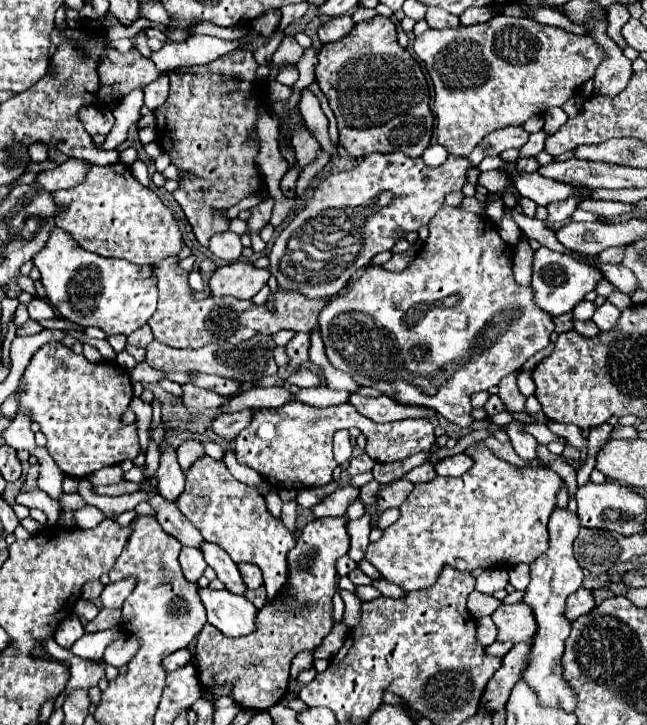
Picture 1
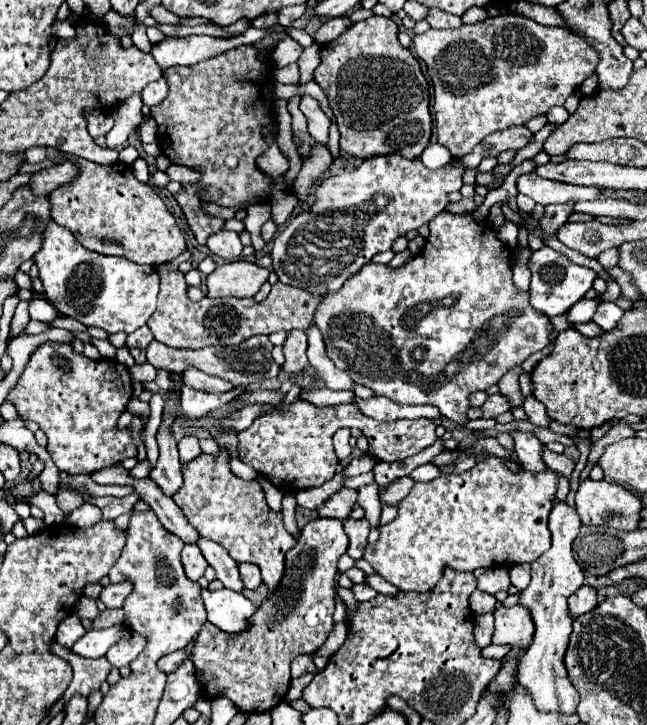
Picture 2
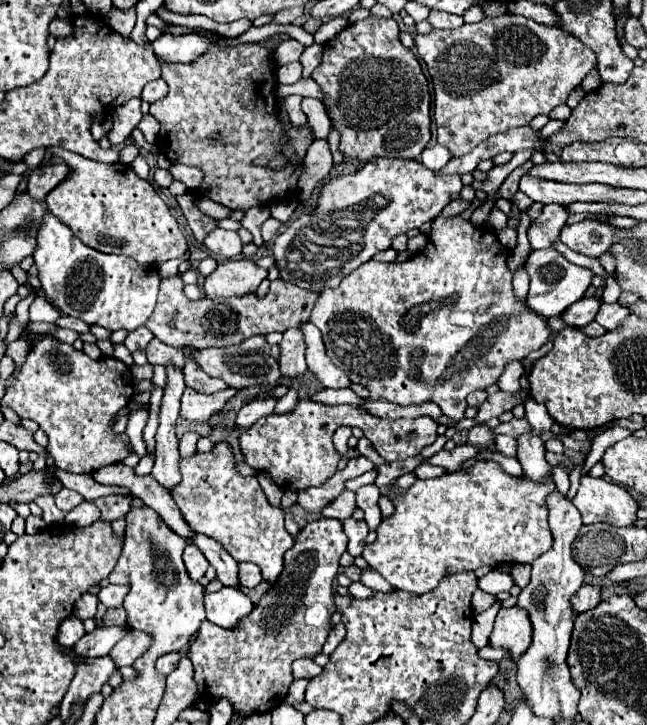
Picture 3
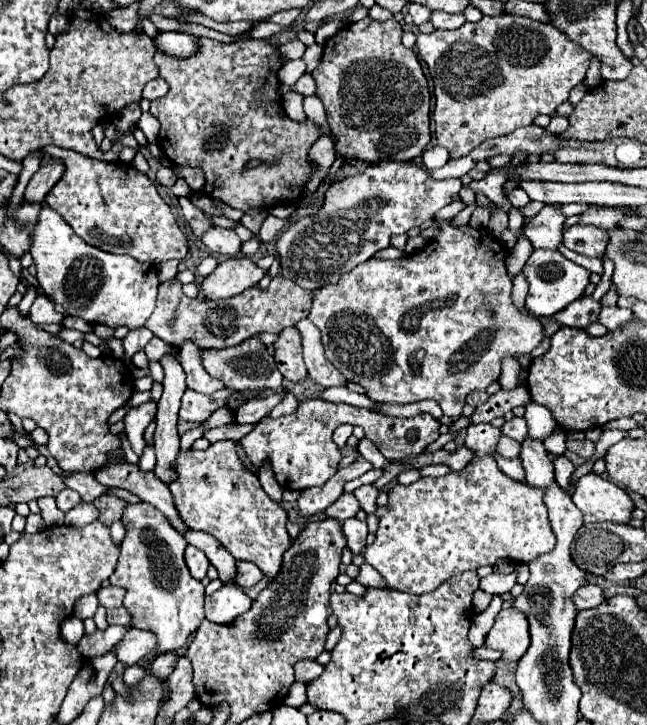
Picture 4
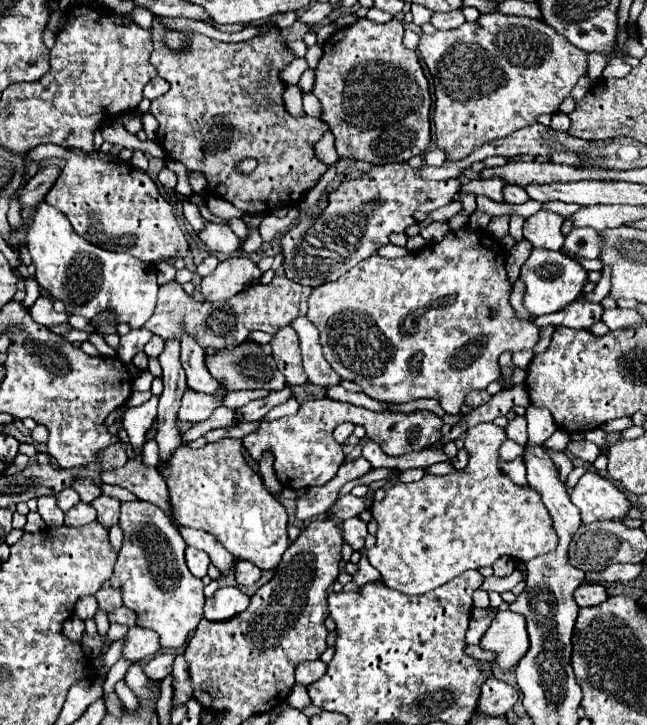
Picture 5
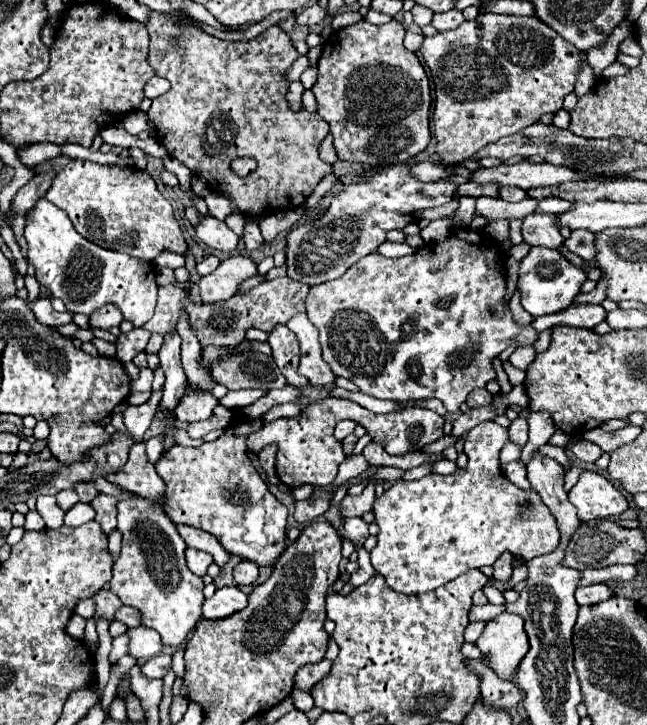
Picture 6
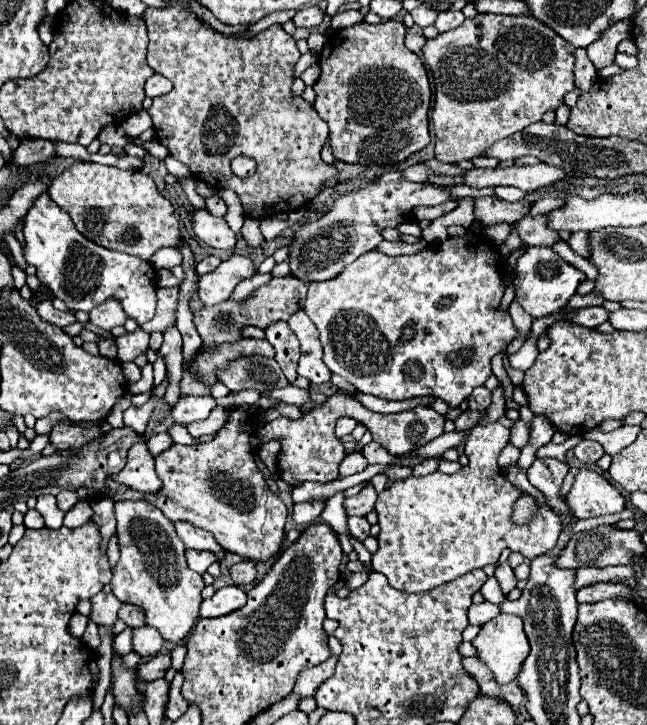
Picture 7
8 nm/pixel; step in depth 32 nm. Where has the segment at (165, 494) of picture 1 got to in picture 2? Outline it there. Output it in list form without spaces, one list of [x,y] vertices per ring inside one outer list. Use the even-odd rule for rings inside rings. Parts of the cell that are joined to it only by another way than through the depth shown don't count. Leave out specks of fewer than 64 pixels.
[[[168,392],[166,412],[162,416],[162,426],[160,426],[158,436],[156,436],[158,438],[158,448],[160,448],[160,458],[158,458],[156,468],[150,472],[150,478],[170,498],[180,490],[180,484],[184,484],[176,440],[170,434],[170,428],[172,428],[172,422],[174,422],[174,408],[178,406],[178,398],[180,398],[180,392]]]

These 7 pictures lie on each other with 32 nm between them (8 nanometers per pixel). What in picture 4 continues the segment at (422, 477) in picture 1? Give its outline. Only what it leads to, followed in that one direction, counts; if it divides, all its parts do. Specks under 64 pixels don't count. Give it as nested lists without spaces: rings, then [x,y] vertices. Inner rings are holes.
[[[440,464],[440,466],[422,466],[422,468],[418,468],[418,472],[420,472],[422,478],[426,478],[426,476],[436,478],[436,476],[444,476],[444,474],[448,474],[450,470],[448,470],[444,464]]]

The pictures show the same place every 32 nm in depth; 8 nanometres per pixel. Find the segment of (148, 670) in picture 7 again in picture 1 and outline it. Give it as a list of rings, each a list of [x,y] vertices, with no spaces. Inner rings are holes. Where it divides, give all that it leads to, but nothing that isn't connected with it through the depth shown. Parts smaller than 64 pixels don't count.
[[[178,650],[178,652],[170,654],[168,658],[164,658],[162,664],[164,664],[166,672],[172,672],[172,670],[178,670],[178,668],[190,664],[190,662],[192,662],[192,652],[190,650]]]

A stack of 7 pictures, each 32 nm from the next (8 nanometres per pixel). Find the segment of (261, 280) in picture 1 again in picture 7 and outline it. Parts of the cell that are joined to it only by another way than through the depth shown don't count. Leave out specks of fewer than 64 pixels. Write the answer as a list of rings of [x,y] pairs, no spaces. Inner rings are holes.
[[[238,254],[230,256],[214,272],[200,276],[200,280],[198,280],[200,302],[204,306],[212,306],[212,304],[228,300],[232,290],[236,288],[236,284],[254,274],[256,274],[256,268],[250,258],[244,258]]]

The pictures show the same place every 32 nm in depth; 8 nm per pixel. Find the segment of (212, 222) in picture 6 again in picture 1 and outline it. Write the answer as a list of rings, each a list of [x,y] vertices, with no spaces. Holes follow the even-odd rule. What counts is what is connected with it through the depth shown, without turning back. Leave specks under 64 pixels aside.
[[[224,232],[224,234],[216,234],[210,240],[210,252],[226,262],[236,262],[242,256],[242,242],[240,236],[234,232]]]

